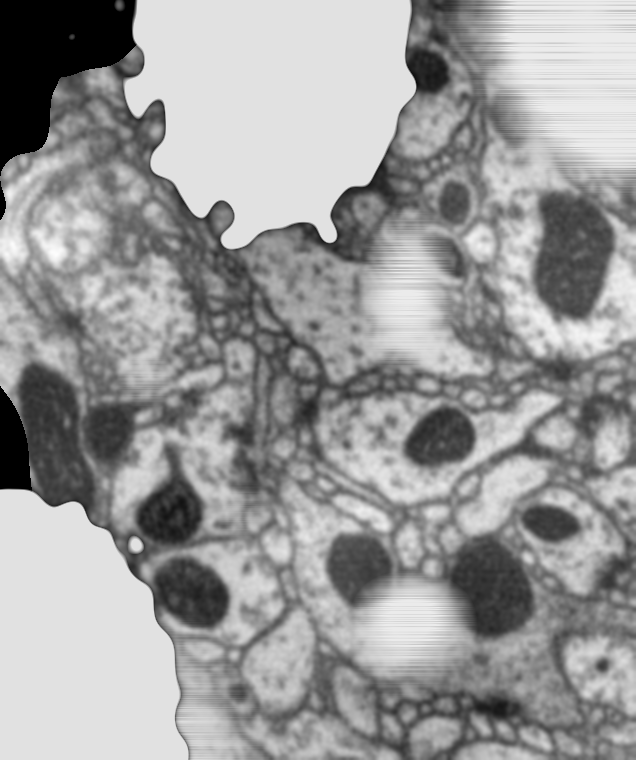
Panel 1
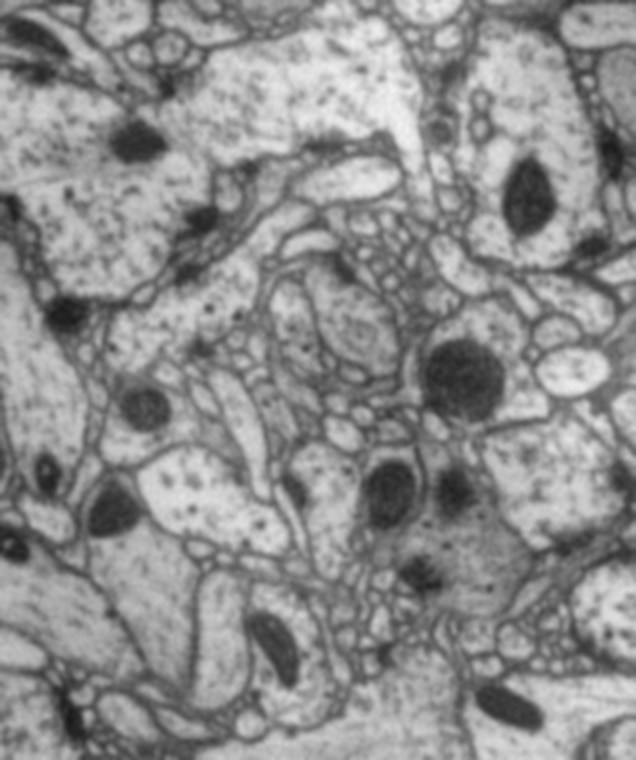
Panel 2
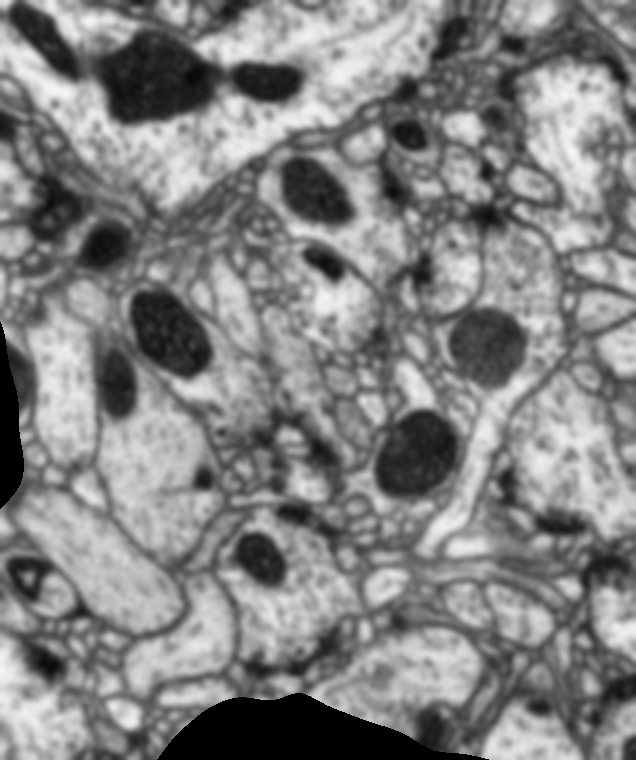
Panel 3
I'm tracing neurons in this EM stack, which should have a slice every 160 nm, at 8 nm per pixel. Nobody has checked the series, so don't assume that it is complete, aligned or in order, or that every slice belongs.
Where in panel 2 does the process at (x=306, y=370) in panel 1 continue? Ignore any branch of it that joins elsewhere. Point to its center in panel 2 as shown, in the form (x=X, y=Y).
(x=291, y=315)

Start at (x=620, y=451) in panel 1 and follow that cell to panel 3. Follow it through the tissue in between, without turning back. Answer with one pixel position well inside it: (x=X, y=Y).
(x=607, y=267)

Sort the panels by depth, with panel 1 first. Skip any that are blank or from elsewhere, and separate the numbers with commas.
1, 2, 3

